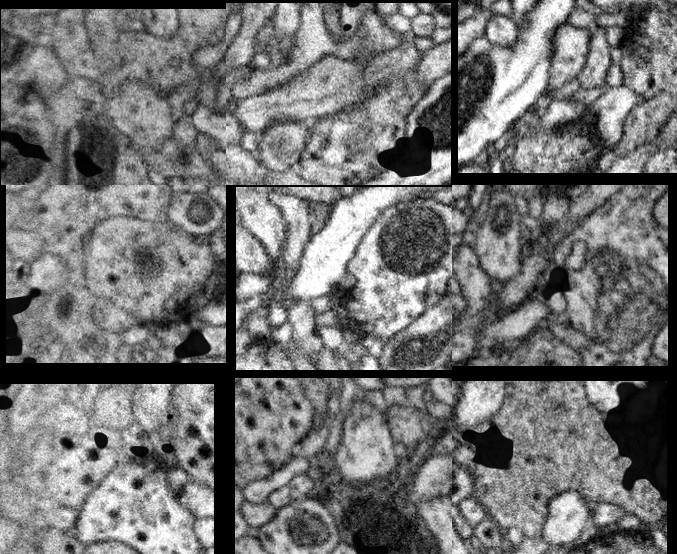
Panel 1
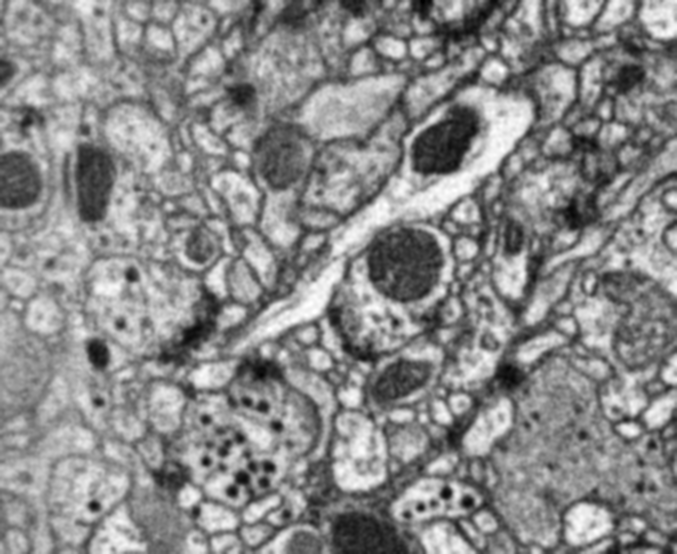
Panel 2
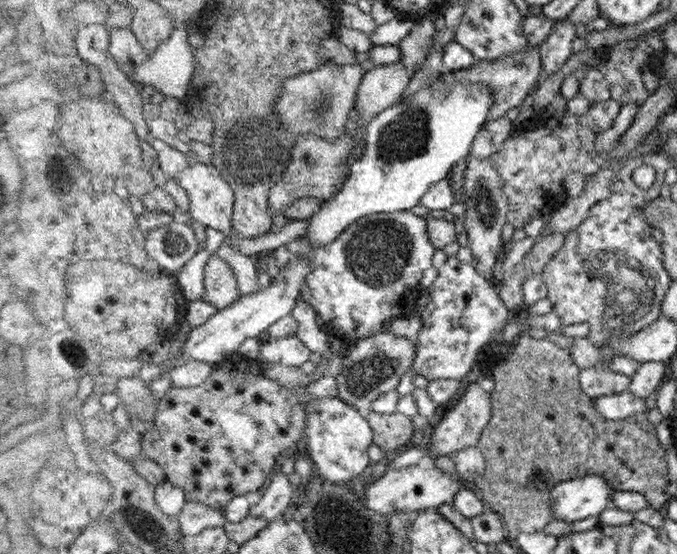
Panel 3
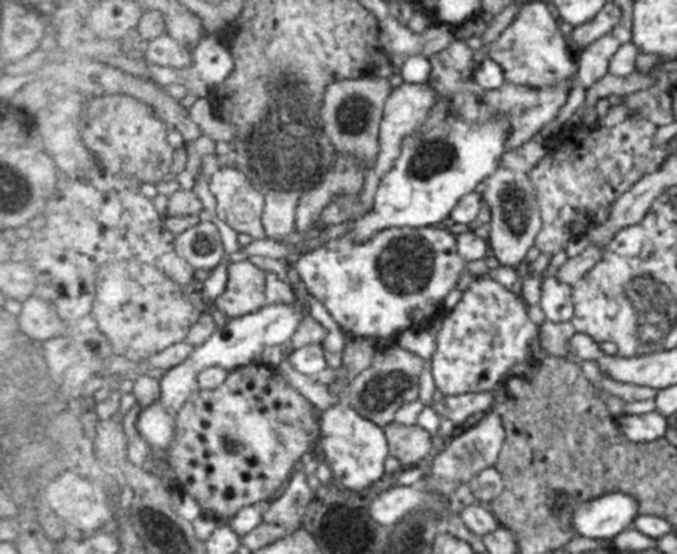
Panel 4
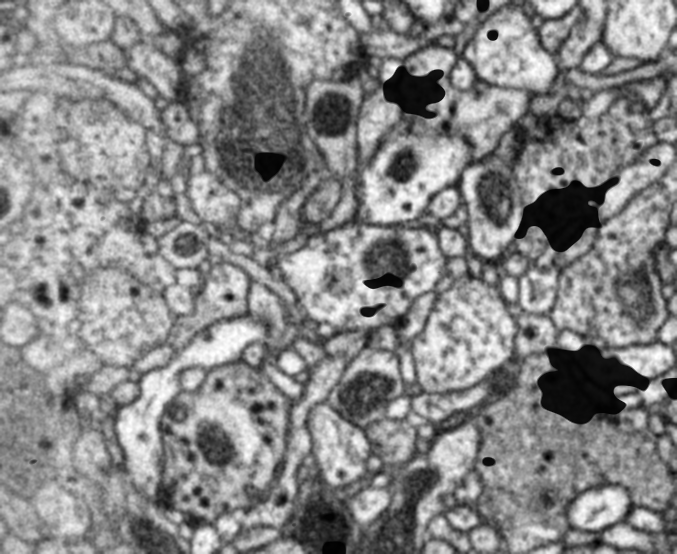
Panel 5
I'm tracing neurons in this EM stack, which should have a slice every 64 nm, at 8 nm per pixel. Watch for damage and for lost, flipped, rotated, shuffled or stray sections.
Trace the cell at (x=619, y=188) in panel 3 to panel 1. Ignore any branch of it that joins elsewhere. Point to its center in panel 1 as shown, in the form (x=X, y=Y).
(x=632, y=280)

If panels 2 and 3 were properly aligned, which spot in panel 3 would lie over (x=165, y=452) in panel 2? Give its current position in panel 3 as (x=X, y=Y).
(x=148, y=451)

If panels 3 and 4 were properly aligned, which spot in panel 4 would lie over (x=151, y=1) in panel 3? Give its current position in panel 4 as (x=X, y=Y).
(x=190, y=2)

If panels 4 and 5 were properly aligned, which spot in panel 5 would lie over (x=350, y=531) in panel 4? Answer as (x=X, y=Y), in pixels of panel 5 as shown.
(x=336, y=530)

